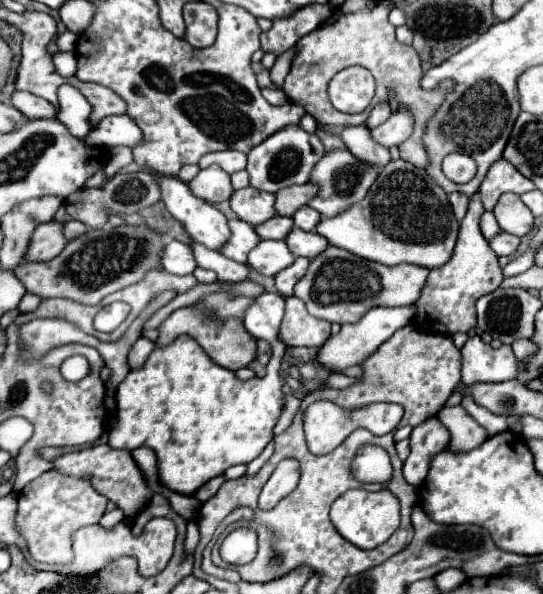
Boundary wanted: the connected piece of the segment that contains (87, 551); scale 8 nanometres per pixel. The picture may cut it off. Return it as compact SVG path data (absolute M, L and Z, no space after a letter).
M154 518L150 520L142 534L140 536L132 536L130 534L130 528L120 522L116 524L114 528L106 530L102 528L100 524L94 524L94 526L82 526L80 530L76 530L72 534L72 550L76 552L74 560L66 566L46 566L46 564L34 564L36 568L42 568L42 570L58 570L58 572L64 572L64 574L90 574L94 570L100 570L106 566L106 562L110 562L112 558L118 558L118 556L134 556L138 560L138 572L142 576L154 576L158 574L160 570L166 568L170 556L172 556L172 548L174 548L174 538L176 538L176 526L172 520L168 518Z

